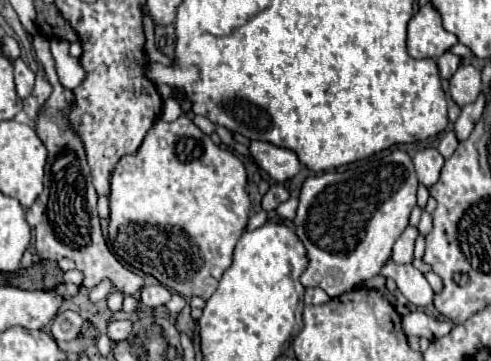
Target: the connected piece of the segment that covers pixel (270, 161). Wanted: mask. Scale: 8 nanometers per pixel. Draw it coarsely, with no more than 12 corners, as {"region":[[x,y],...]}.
{"region":[[251,142],[249,152],[277,182],[301,170],[293,150]]}

